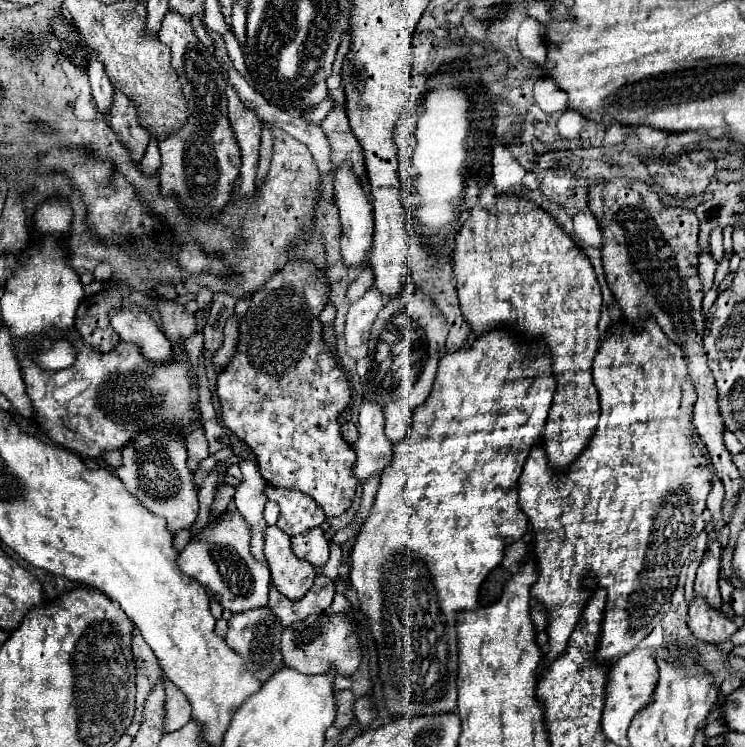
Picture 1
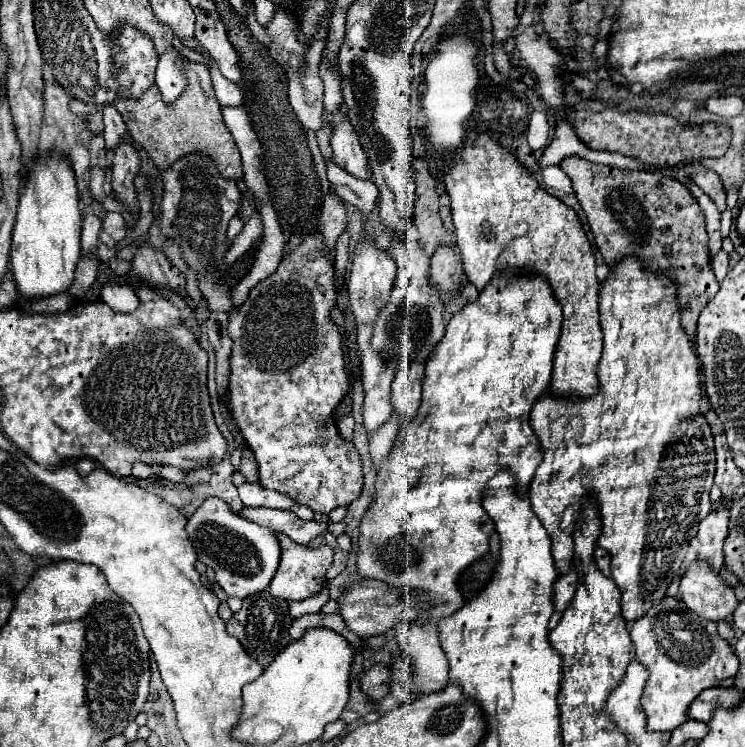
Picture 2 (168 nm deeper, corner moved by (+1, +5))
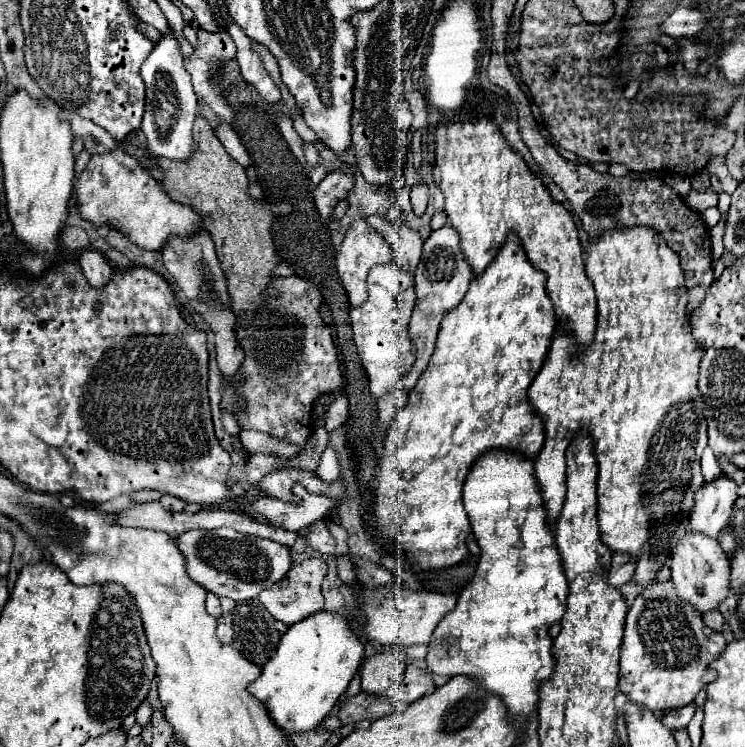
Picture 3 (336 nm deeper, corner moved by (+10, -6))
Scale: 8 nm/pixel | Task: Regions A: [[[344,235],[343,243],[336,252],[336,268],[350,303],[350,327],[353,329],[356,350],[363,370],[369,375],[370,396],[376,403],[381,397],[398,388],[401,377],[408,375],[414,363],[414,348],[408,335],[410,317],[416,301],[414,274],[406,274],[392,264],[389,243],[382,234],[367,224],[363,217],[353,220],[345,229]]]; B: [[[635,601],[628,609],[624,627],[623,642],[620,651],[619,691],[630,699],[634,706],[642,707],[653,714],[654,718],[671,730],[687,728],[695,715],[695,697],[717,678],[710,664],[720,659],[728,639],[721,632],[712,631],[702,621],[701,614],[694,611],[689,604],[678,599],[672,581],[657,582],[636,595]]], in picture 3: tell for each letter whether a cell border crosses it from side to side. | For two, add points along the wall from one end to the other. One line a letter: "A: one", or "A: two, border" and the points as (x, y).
A: two, border (391, 262), (376, 265), (368, 272), (365, 279), (367, 296), (359, 306), (350, 308)
B: two, border (693, 702), (691, 701), (679, 709), (671, 710), (661, 720)

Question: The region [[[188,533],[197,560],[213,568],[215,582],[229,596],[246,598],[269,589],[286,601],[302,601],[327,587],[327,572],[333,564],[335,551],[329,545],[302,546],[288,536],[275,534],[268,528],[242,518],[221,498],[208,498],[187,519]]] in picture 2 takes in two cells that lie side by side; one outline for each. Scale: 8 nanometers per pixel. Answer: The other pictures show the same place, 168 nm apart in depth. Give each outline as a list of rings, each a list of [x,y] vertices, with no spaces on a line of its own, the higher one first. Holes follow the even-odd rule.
[[[208,498],[187,519],[188,533],[197,560],[213,568],[215,582],[229,596],[246,598],[269,589],[270,581],[281,560],[281,547],[275,532],[242,518],[221,498]]]
[[[277,534],[277,537],[281,547],[281,560],[279,560],[276,573],[270,581],[269,592],[286,601],[302,601],[315,596],[324,587],[327,587],[327,572],[334,561],[334,548],[329,545],[302,546],[286,535]]]

